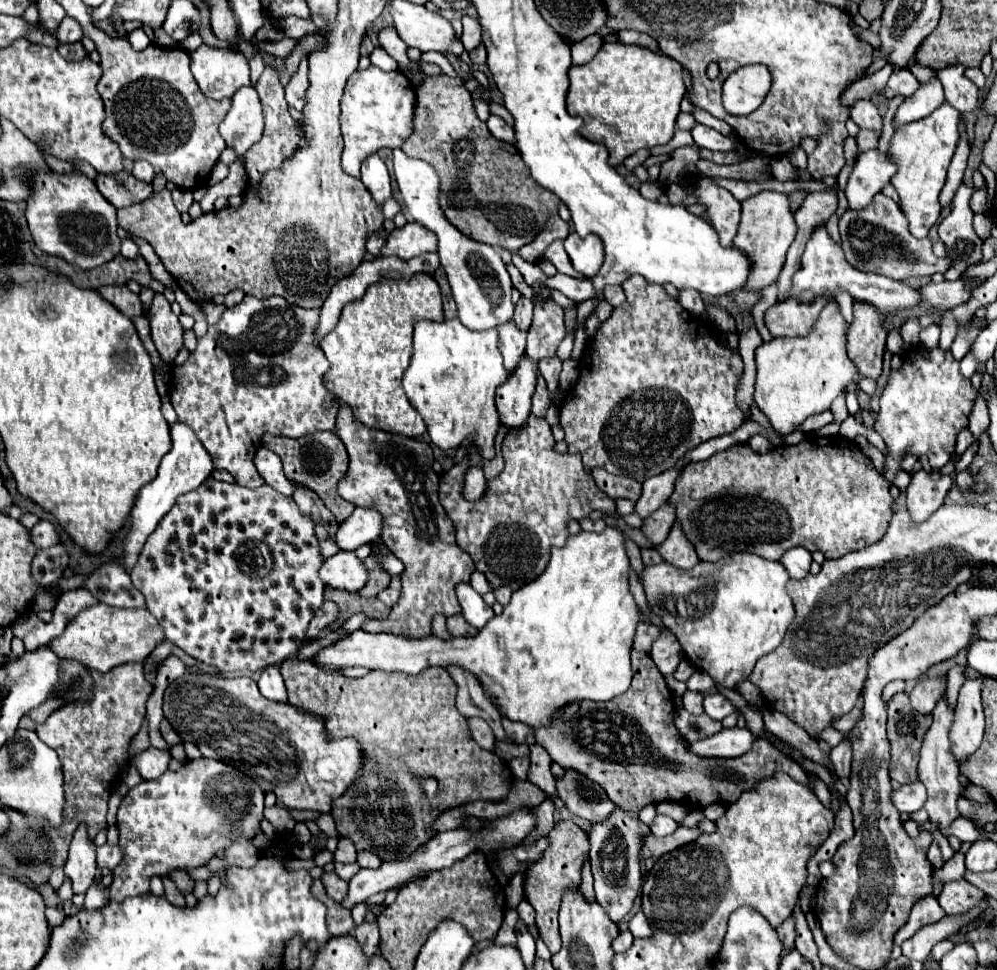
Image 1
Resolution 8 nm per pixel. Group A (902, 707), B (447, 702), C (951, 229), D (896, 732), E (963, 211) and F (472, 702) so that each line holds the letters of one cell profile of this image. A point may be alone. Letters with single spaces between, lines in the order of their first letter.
A D
B
C E
F

